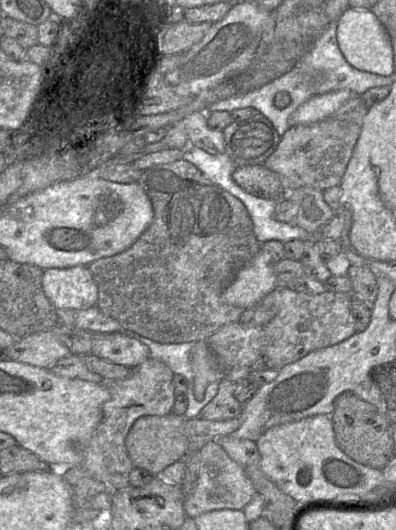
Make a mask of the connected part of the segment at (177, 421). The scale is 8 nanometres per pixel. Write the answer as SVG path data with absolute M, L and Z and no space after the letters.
M173 413L138 418L125 438L126 451L133 466L145 469L152 476L156 476L169 465L183 460L188 453L185 422L184 416L177 416Z

